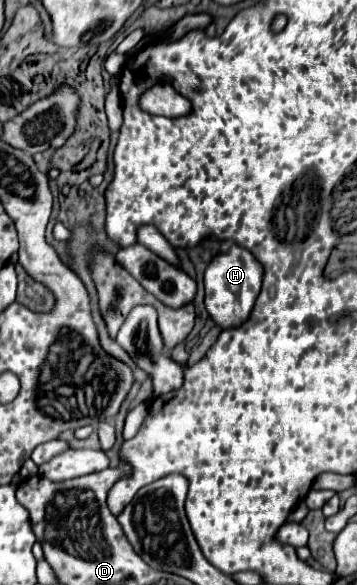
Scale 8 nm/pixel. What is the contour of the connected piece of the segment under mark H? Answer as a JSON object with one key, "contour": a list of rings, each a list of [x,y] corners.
{"contour":[[[233,244],[227,252],[217,254],[205,270],[205,308],[215,324],[219,324],[221,328],[235,328],[243,324],[249,318],[253,304],[259,296],[261,280],[263,266],[249,250]]]}

